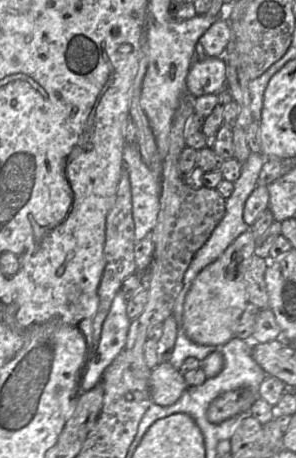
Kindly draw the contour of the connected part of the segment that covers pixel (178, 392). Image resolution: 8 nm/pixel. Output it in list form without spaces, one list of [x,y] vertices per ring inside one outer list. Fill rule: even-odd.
[[[166,361],[151,370],[149,387],[155,404],[169,406],[181,397],[188,386],[179,370]]]

